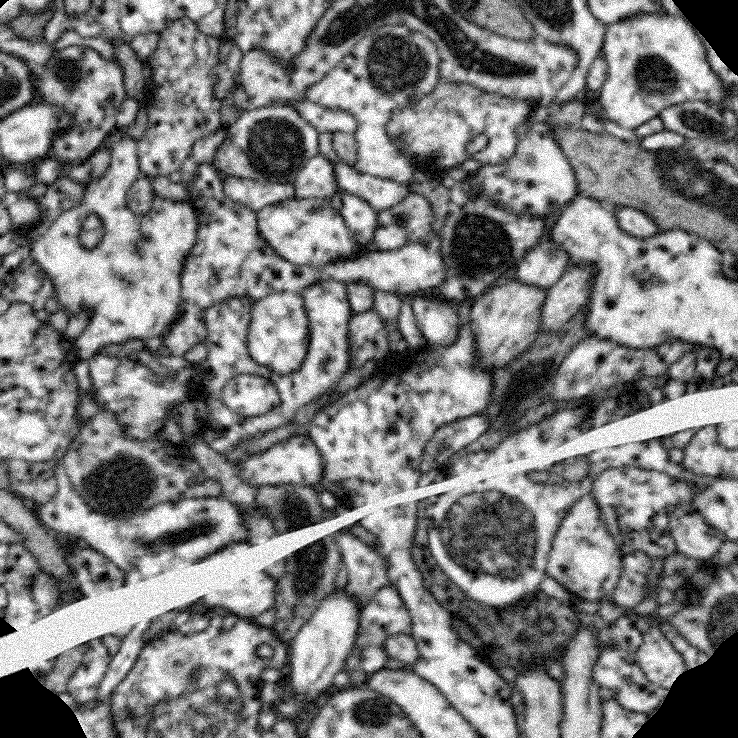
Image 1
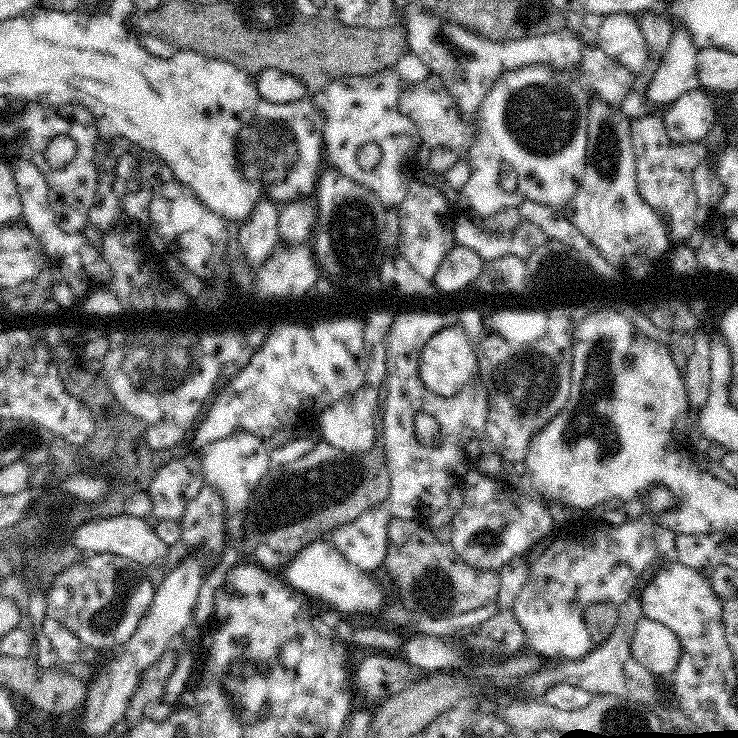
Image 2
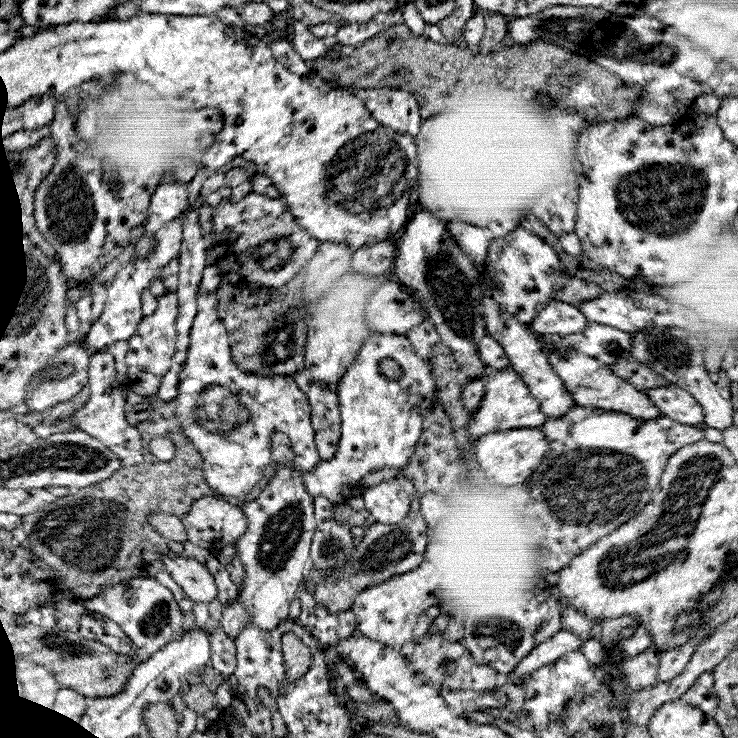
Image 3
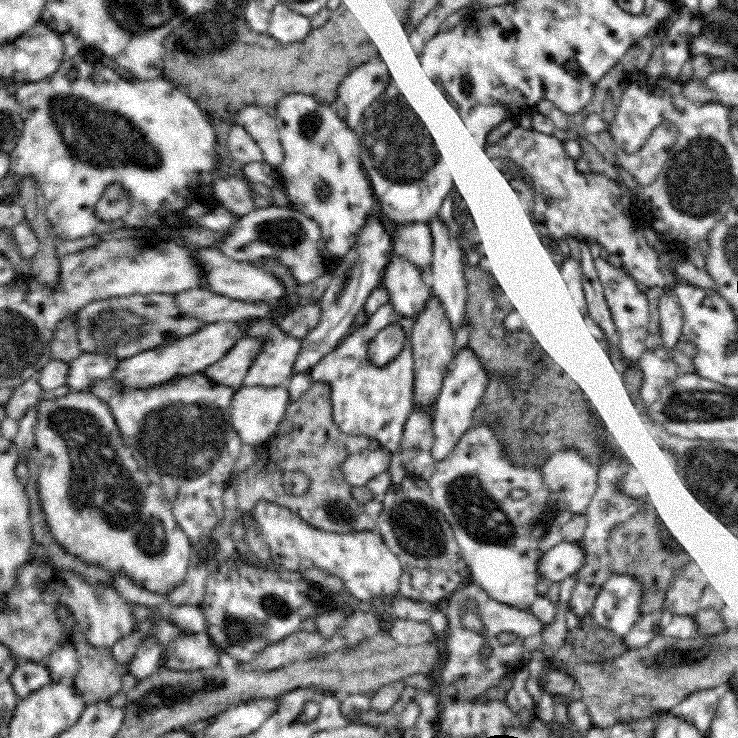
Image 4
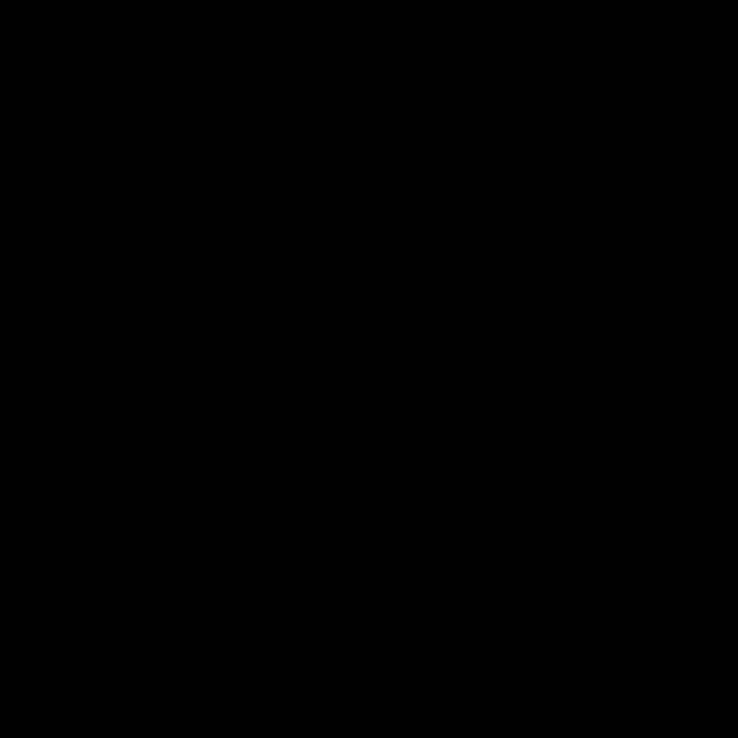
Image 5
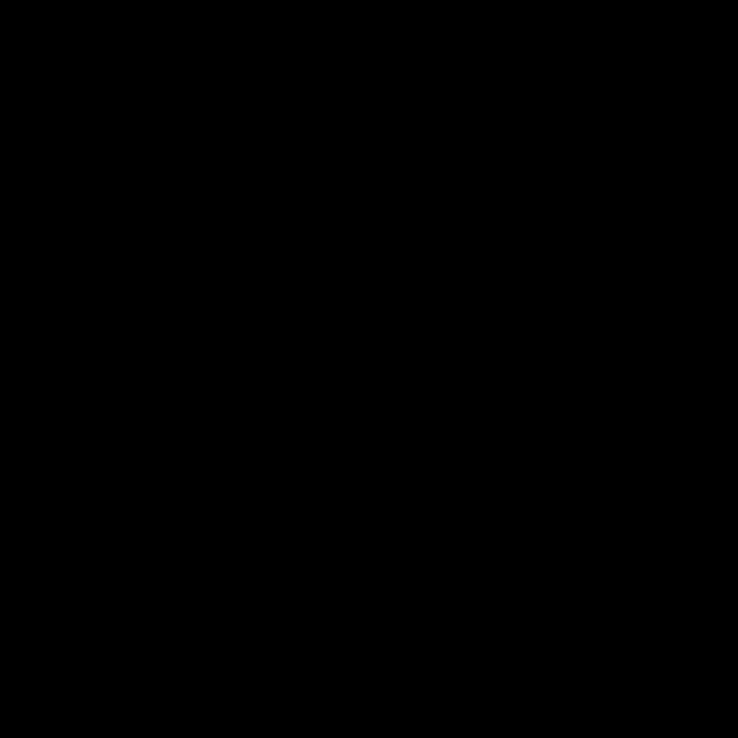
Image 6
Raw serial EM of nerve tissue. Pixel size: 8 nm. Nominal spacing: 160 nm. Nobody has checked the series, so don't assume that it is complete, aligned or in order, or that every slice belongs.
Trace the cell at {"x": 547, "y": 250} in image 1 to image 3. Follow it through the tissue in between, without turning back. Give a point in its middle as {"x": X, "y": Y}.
{"x": 374, "y": 259}

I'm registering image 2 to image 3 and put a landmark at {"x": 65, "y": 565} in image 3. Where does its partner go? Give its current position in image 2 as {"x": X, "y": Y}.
{"x": 27, "y": 573}

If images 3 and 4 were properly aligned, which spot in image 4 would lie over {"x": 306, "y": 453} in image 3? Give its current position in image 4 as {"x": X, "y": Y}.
{"x": 446, "y": 437}

